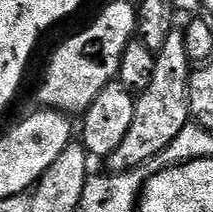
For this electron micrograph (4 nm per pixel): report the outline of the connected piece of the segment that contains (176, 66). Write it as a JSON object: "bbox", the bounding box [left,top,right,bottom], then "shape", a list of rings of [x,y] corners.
{"bbox":[108,29,192,173],"shape":[[[171,29],[168,41],[164,41],[164,49],[154,56],[152,69],[152,85],[144,89],[134,101],[134,120],[132,129],[124,136],[124,141],[116,145],[116,149],[108,156],[109,170],[114,173],[139,170],[149,159],[157,160],[163,151],[167,151],[180,137],[180,129],[190,122],[190,76],[192,60],[186,52],[186,36],[181,30]]]}

